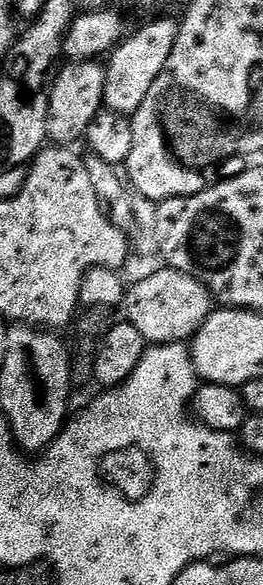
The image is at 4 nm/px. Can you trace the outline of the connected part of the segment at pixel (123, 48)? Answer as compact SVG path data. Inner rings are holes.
M162 17L159 21L154 21L151 25L136 30L131 37L129 34L125 40L117 45L113 53L109 54L104 65L106 71L104 105L109 112L118 113L121 117L133 118L134 113L140 111L140 103L144 103L144 99L148 99L148 91L152 91L152 83L156 83L160 71L164 71L164 63L168 63L168 55L172 55L172 47L176 47L178 26L179 22L175 18L173 21L170 17Z

